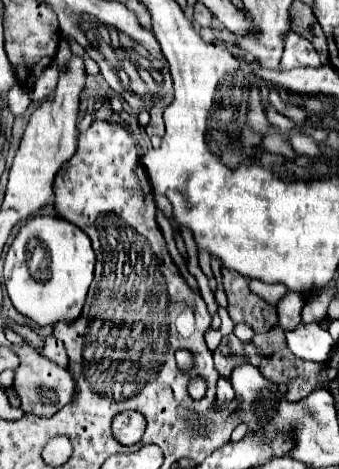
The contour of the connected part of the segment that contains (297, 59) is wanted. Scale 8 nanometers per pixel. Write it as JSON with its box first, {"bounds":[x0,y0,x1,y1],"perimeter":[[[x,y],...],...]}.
{"bounds":[281,32,321,70],"perimeter":[[[289,32],[285,34],[285,50],[283,50],[283,68],[281,70],[291,70],[291,68],[319,68],[321,60],[309,40],[303,36]]]}

